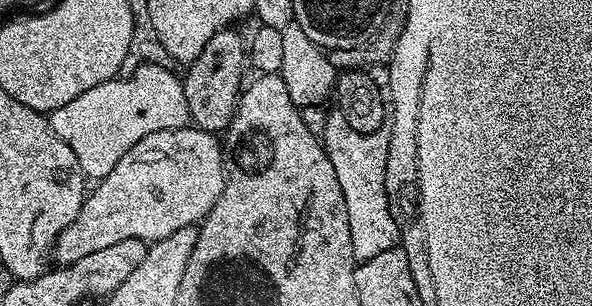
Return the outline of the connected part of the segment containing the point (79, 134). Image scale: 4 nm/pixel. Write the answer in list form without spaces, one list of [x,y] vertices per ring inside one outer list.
[[[164,63],[139,65],[127,75],[82,91],[78,99],[70,99],[70,103],[51,113],[52,130],[70,151],[74,151],[74,159],[78,159],[78,167],[82,167],[85,178],[110,175],[122,155],[146,135],[189,124],[184,82],[167,67]]]

